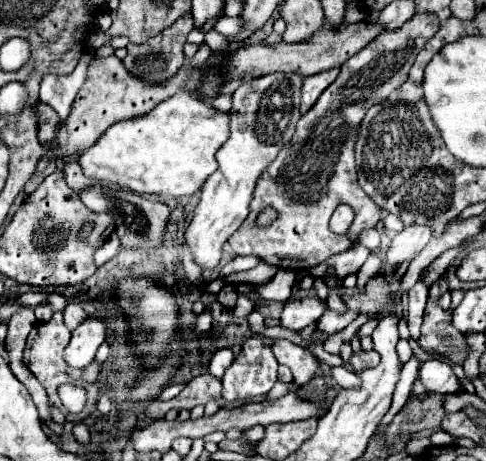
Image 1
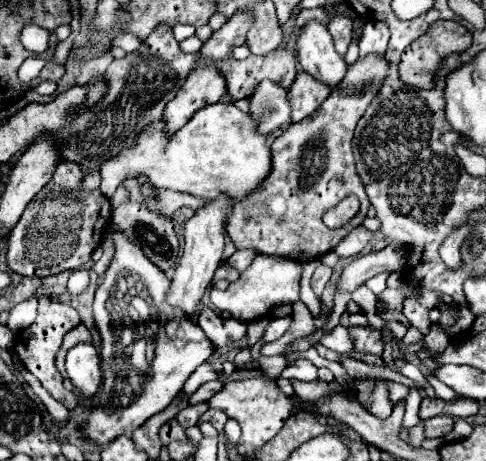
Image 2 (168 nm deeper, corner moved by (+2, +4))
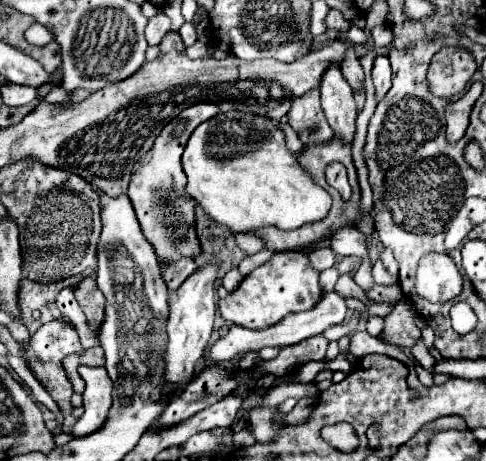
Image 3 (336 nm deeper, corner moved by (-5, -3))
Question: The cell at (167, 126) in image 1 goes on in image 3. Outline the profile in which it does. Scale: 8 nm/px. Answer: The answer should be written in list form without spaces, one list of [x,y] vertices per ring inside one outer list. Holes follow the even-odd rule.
[[[233,110],[227,116],[205,120],[191,134],[183,170],[187,174],[185,192],[231,232],[253,232],[269,224],[293,230],[325,218],[331,208],[331,196],[303,172],[287,150],[283,132],[265,116]]]

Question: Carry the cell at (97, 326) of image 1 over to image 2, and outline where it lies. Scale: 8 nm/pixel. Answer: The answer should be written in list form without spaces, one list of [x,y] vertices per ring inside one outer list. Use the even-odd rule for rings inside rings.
[[[80,343],[66,355],[66,371],[82,399],[92,399],[102,383],[100,357],[92,343]]]

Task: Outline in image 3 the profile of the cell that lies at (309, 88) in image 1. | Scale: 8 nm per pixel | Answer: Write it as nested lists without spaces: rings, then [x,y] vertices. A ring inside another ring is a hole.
[[[311,90],[299,100],[291,104],[291,110],[287,112],[287,122],[297,130],[303,144],[319,144],[331,140],[333,132],[327,124],[327,118],[323,116],[323,108],[319,104],[319,90]]]

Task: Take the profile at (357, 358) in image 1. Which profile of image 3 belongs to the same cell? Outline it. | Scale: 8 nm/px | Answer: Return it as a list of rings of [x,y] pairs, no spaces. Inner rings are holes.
[[[399,300],[389,316],[385,316],[385,328],[381,334],[381,340],[399,348],[411,348],[419,336],[421,330],[415,324],[415,308],[411,308],[411,302]]]

